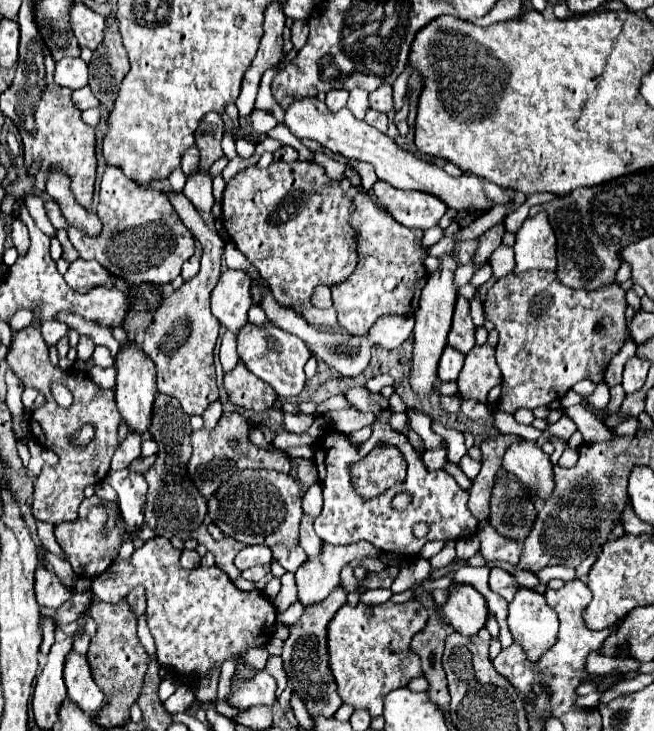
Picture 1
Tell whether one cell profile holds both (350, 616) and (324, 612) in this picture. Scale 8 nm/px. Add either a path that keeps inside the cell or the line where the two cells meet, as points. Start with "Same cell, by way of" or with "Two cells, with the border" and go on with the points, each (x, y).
Two cells, with the border (340, 695), (330, 666), (328, 630), (331, 621), (346, 602)

